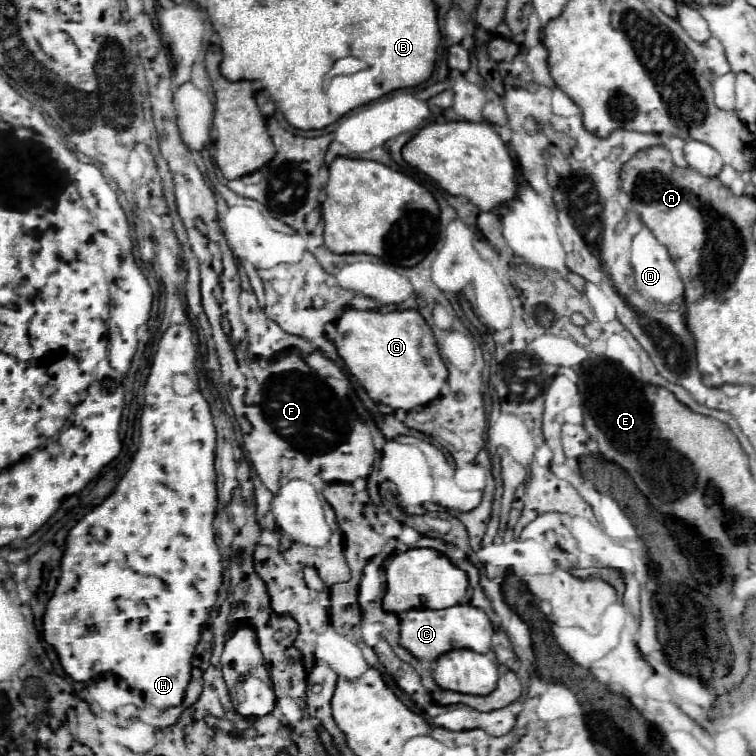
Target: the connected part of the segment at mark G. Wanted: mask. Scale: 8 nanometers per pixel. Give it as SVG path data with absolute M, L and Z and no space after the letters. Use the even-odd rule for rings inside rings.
M345 309L345 313L337 319L337 337L335 347L339 357L345 361L349 373L361 383L361 387L367 391L367 395L383 405L389 405L393 409L411 411L417 407L427 405L433 401L441 387L447 381L447 367L441 361L437 353L437 345L433 339L433 333L419 311L405 309L405 311L359 311L359 309Z

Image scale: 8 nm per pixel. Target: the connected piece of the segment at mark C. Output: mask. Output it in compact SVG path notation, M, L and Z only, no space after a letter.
M455 605L449 609L409 609L399 615L401 619L401 645L417 659L435 661L451 649L471 649L477 653L487 653L491 649L493 625L487 615L471 605Z

